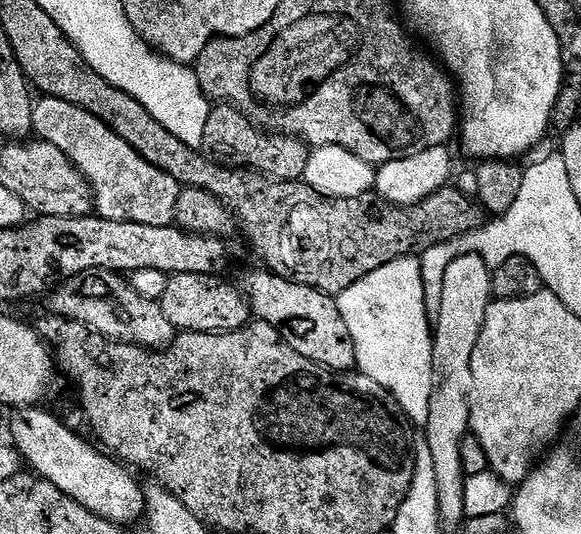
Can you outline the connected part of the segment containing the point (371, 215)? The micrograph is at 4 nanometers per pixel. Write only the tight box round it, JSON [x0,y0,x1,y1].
[31,37,487,296]

